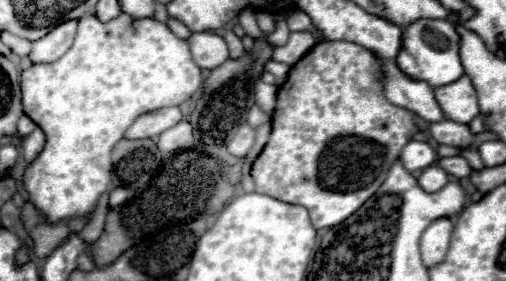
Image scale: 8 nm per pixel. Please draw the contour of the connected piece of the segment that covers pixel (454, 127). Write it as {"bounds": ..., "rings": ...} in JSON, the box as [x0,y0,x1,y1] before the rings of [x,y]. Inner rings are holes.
{"bounds":[430,120,472,148],"rings":[[[452,120],[432,122],[430,134],[432,138],[436,138],[438,144],[448,144],[448,146],[458,146],[458,148],[466,148],[472,142],[470,128]]]}

